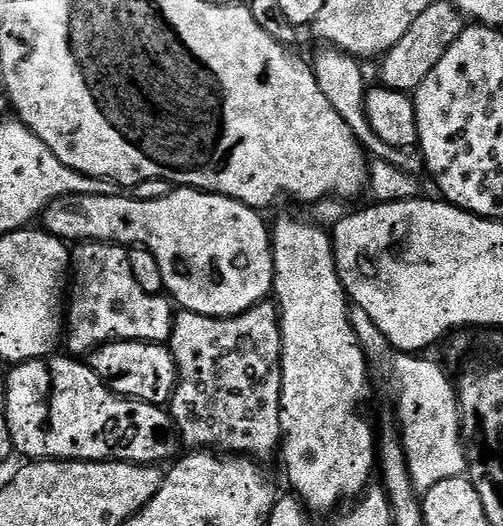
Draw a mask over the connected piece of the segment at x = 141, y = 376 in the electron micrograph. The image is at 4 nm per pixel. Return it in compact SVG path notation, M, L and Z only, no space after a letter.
M107 342L90 355L92 371L108 388L122 398L134 398L138 402L152 402L167 407L176 387L176 365L167 345L155 342Z

